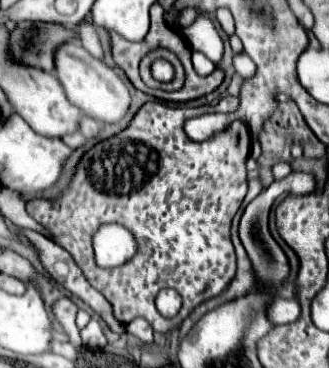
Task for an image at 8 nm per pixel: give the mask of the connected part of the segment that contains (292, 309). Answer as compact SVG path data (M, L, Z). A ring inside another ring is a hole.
M275 299L273 307L269 309L269 319L275 325L293 323L301 315L301 305L297 299Z

